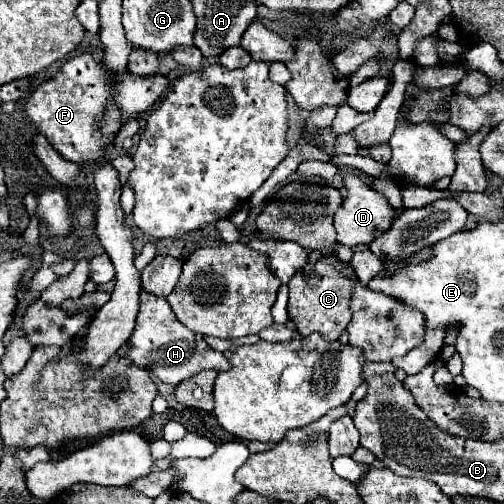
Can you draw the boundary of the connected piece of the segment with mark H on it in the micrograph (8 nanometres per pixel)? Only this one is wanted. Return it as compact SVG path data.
M146 290L140 292L140 310L136 316L136 328L130 336L130 342L132 342L132 348L126 356L140 368L150 370L152 376L156 376L158 380L172 386L180 384L182 380L194 376L200 370L220 372L230 366L222 352L216 352L214 348L210 348L200 336L192 338L192 332L182 322L176 320L166 298L154 296Z

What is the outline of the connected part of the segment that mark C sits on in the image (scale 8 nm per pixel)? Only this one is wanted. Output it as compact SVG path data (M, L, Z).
M320 258L316 264L308 262L300 268L288 282L290 298L288 298L288 316L294 322L300 336L308 336L312 332L320 332L326 340L338 340L338 336L350 324L350 300L356 278L352 274L340 272L332 260Z

